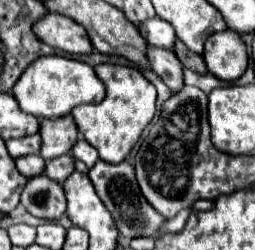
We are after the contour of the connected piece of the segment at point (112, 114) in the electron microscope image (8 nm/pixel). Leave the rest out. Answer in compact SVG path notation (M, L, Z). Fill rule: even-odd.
M99 64L95 66L95 74L105 84L105 98L99 104L77 106L71 110L75 124L81 136L93 144L99 152L99 158L105 162L123 162L131 148L137 144L141 132L155 116L155 86L131 66L119 64Z

